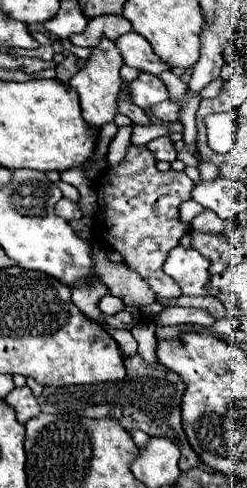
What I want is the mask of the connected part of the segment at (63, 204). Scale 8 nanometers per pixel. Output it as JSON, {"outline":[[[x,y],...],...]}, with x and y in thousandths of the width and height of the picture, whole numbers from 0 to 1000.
{"outline":[[[247,406],[223,418],[223,434],[231,434],[231,443],[247,443],[263,451],[304,451],[304,447],[328,447],[336,443],[328,430],[320,430],[320,422],[312,422],[312,414],[287,414],[271,406]]]}

